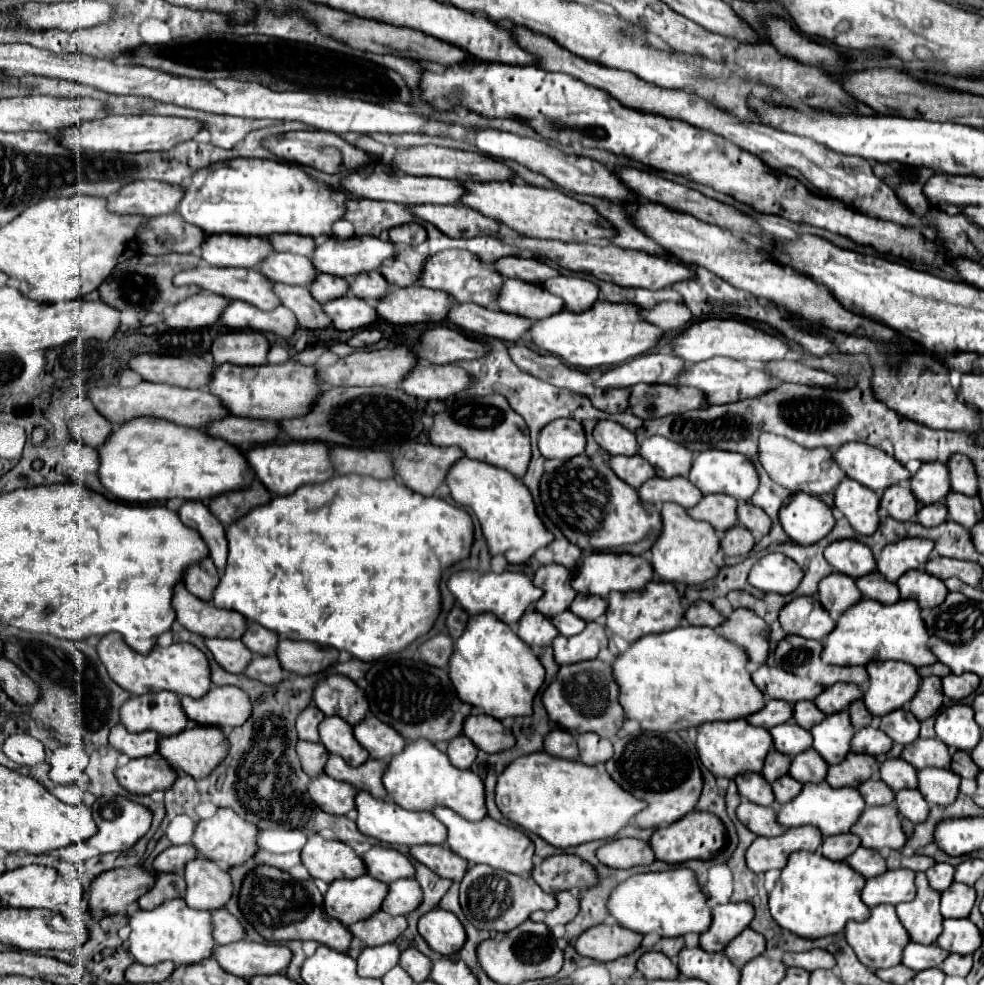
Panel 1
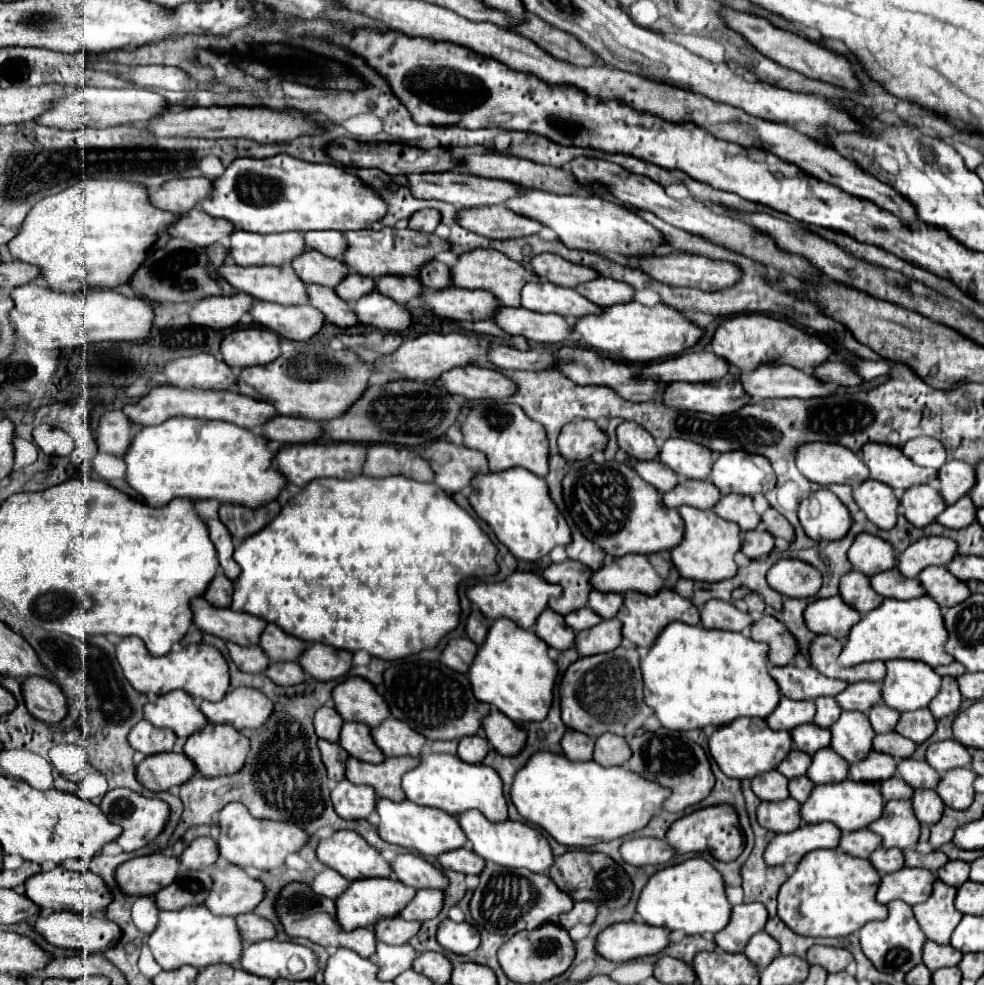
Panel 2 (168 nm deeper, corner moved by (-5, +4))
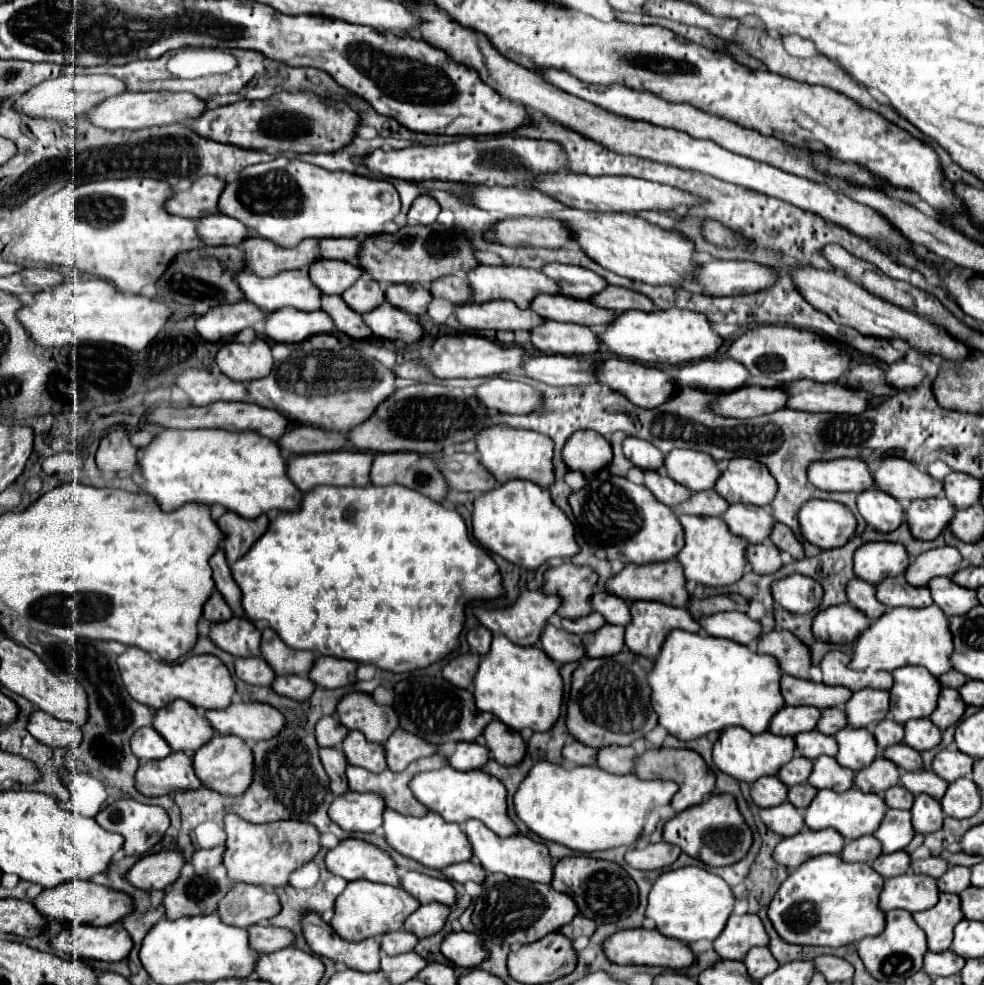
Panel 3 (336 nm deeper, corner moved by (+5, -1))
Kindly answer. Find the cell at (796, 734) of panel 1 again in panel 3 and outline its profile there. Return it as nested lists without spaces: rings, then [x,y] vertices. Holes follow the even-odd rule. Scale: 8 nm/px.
[[[817,729],[795,735],[795,743],[797,743],[797,755],[807,759],[817,759],[821,755],[829,755],[829,757],[837,755],[835,739],[829,735],[823,735]]]

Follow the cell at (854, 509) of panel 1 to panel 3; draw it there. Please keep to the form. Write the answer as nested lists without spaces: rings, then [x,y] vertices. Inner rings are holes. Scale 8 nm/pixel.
[[[871,487],[859,493],[857,507],[863,519],[867,521],[867,525],[881,533],[895,531],[903,523],[903,517],[905,517],[903,505],[877,487]]]

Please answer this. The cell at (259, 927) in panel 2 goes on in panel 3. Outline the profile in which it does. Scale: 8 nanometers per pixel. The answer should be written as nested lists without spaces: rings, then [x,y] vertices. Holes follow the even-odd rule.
[[[259,923],[255,927],[249,927],[249,941],[251,941],[251,947],[259,953],[273,953],[279,949],[291,947],[295,943],[295,935],[293,931],[283,927]]]

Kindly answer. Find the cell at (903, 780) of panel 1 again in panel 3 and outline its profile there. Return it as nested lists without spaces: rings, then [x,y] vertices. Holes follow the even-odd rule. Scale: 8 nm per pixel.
[[[905,771],[901,775],[901,785],[907,787],[913,795],[927,793],[927,795],[935,797],[937,801],[941,799],[941,795],[945,795],[945,791],[949,787],[947,781],[943,781],[939,775],[935,775],[931,771],[917,771],[917,773]]]

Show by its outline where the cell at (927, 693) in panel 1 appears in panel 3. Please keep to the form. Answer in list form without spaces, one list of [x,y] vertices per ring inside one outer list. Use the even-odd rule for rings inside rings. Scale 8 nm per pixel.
[[[943,687],[943,689],[941,689],[941,695],[939,695],[939,705],[937,705],[937,709],[933,711],[933,715],[931,715],[931,721],[937,723],[937,727],[939,727],[941,731],[945,731],[947,727],[955,725],[955,723],[963,717],[965,709],[967,709],[967,705],[965,705],[965,701],[961,699],[959,691],[957,691],[957,689]]]

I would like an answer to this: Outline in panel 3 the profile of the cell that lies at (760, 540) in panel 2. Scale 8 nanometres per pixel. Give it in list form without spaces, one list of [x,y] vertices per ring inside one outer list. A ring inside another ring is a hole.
[[[773,543],[749,545],[747,555],[749,555],[749,563],[751,563],[753,571],[759,573],[759,575],[777,573],[777,571],[783,567],[781,551],[777,551],[777,547],[775,547]]]

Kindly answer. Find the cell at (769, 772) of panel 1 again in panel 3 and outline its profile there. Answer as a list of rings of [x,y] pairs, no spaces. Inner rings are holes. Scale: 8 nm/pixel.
[[[797,755],[797,757],[791,759],[787,765],[781,767],[779,779],[781,779],[787,787],[793,787],[793,785],[805,783],[805,781],[809,779],[811,771],[813,771],[813,761],[809,761],[809,759],[805,759],[805,757],[799,757],[799,755]]]

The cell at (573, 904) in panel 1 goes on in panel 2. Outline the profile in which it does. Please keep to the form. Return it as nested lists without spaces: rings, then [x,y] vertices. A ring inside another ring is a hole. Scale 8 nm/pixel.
[[[581,900],[581,902],[575,902],[567,914],[559,916],[559,926],[569,930],[571,926],[575,926],[579,922],[591,924],[595,920],[595,916],[597,916],[597,904],[591,900]]]

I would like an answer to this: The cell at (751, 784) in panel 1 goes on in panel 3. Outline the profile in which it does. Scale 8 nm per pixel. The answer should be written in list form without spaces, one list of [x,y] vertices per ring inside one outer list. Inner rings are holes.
[[[761,777],[751,787],[751,797],[759,807],[775,807],[787,801],[789,787],[783,785],[777,777]]]

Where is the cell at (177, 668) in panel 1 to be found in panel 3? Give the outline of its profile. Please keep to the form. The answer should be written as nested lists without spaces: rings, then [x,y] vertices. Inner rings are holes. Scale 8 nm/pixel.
[[[129,647],[123,655],[119,655],[117,665],[129,695],[153,709],[161,709],[175,699],[185,699],[197,709],[223,709],[231,705],[235,695],[235,683],[229,669],[215,655],[191,655],[187,661],[167,663],[153,659],[147,651]]]

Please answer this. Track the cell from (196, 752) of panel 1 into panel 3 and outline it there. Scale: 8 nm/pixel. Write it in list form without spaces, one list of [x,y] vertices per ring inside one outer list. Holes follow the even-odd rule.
[[[215,735],[207,745],[203,745],[195,753],[193,765],[195,765],[195,775],[201,779],[201,783],[221,795],[229,795],[229,797],[243,795],[249,789],[249,783],[253,781],[251,747],[235,735]]]

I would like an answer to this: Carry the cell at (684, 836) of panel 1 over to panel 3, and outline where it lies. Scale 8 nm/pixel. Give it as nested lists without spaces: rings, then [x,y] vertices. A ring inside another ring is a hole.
[[[721,793],[711,795],[703,803],[693,805],[687,811],[681,811],[673,819],[669,819],[663,827],[663,841],[681,847],[683,853],[701,859],[709,867],[723,867],[741,861],[749,853],[753,845],[753,831],[739,813],[733,795]]]

